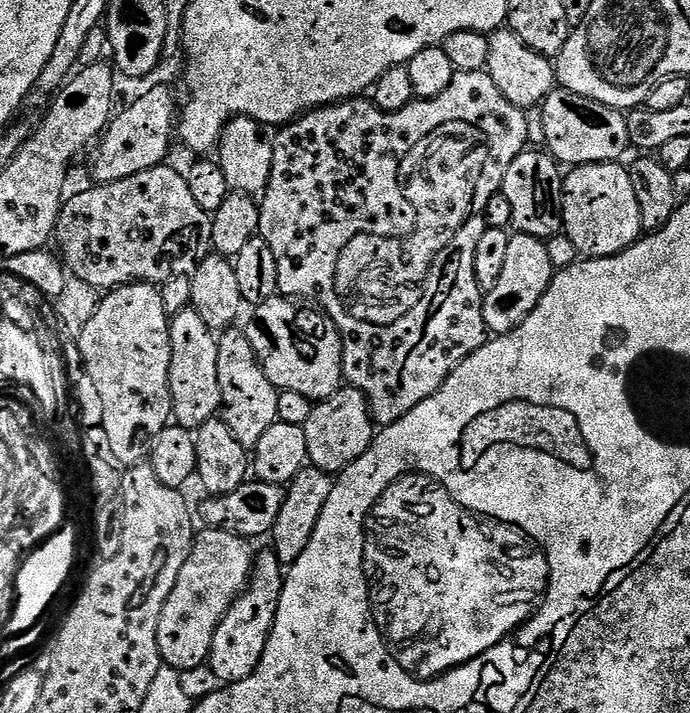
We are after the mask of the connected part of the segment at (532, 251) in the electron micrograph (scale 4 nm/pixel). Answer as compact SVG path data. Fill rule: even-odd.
M516 235L508 241L506 266L484 301L484 321L496 334L513 332L519 324L526 322L526 318L530 318L530 314L548 293L554 275L552 252L547 243L539 236Z

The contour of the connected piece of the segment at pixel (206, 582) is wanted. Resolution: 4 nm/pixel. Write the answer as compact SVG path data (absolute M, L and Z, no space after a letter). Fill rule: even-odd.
M208 526L197 535L192 557L186 562L160 619L160 652L167 667L187 670L209 663L220 623L251 581L252 544L240 532L223 526Z

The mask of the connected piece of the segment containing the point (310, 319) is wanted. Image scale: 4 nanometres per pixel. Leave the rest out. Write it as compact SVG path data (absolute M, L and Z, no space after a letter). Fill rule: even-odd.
M277 294L259 305L260 324L268 335L268 345L265 346L264 352L262 348L262 363L277 388L289 388L289 393L324 402L335 396L342 387L340 379L344 376L344 340L340 337L334 321L327 320L320 312L307 312L300 304L303 303Z

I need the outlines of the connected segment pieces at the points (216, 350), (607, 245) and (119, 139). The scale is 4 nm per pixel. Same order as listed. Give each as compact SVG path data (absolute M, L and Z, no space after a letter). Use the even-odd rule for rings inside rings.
M188 306L185 312L171 317L172 373L168 383L172 386L174 416L183 427L199 429L217 415L225 403L220 385L220 354L222 344L216 341L217 333L210 327L203 312Z
M620 162L579 164L564 176L564 228L585 257L625 252L645 231L637 181L622 165Z
M156 84L149 92L144 92L129 108L113 115L102 139L99 141L100 154L92 168L92 176L97 185L118 182L130 178L152 167L163 165L169 158L172 136L178 132L178 100L164 84Z

